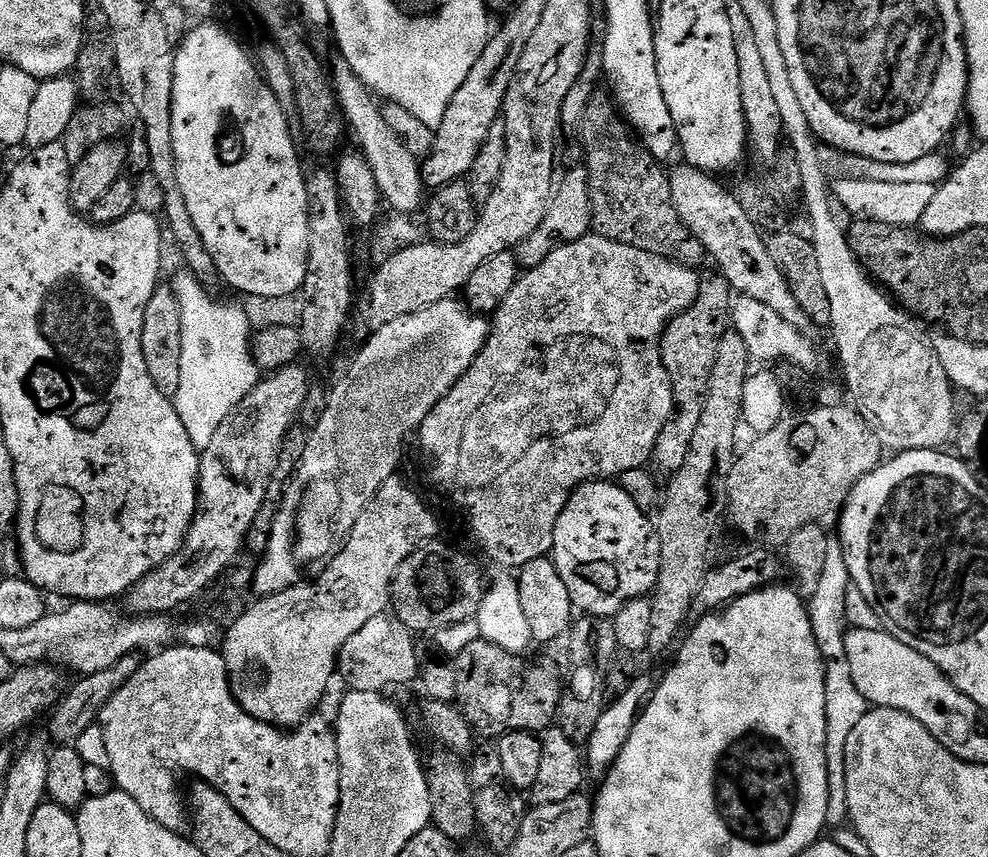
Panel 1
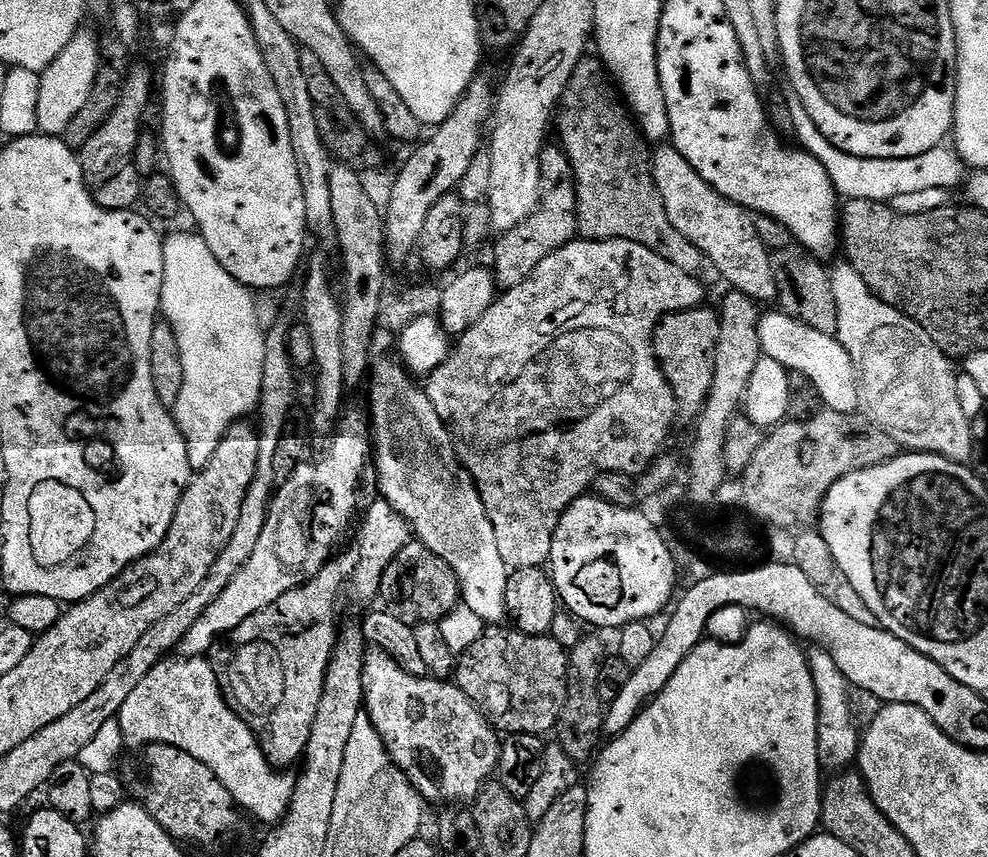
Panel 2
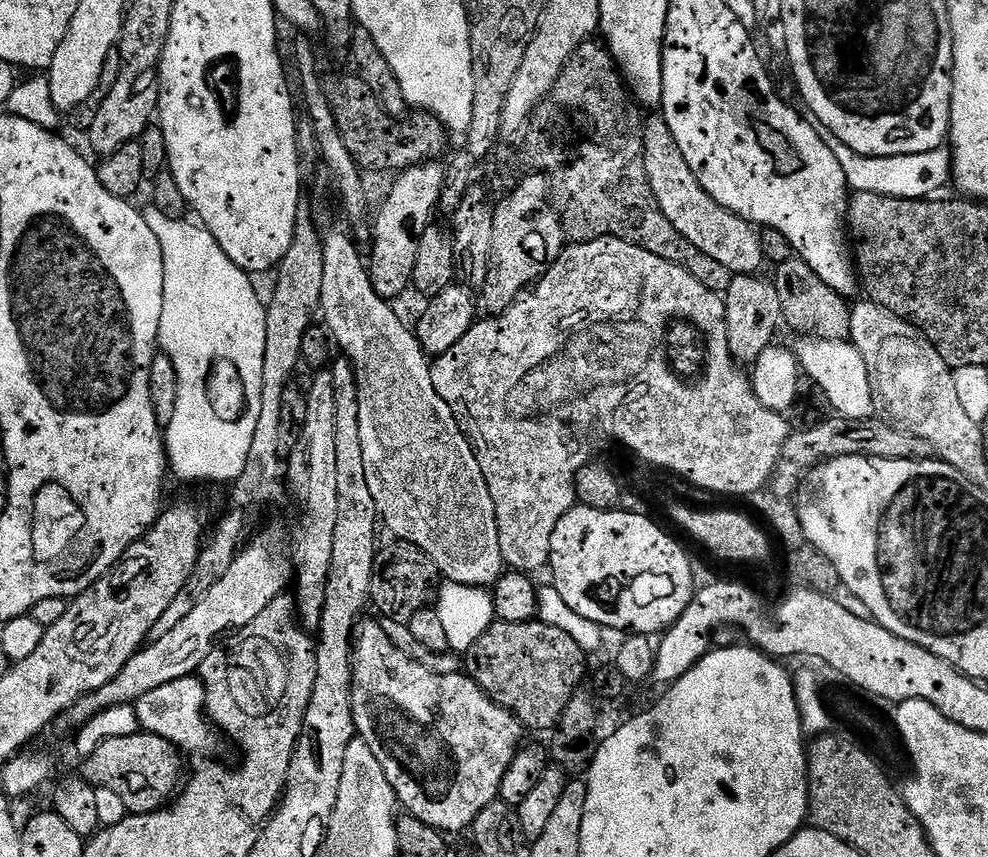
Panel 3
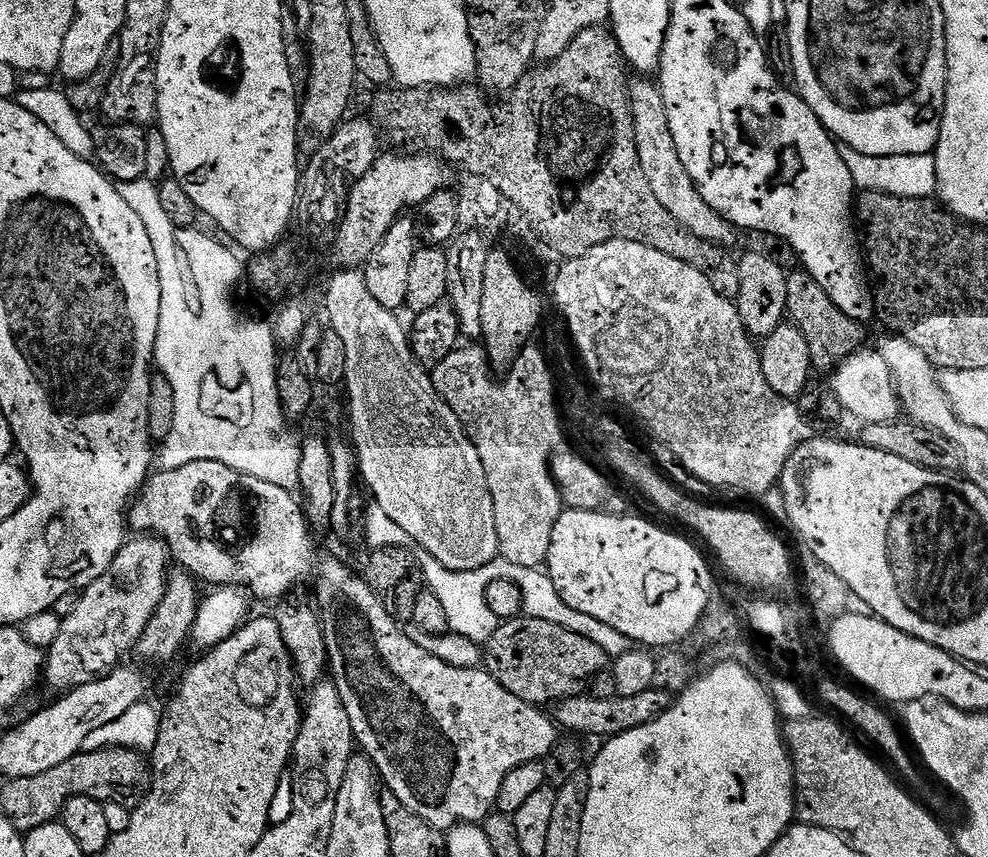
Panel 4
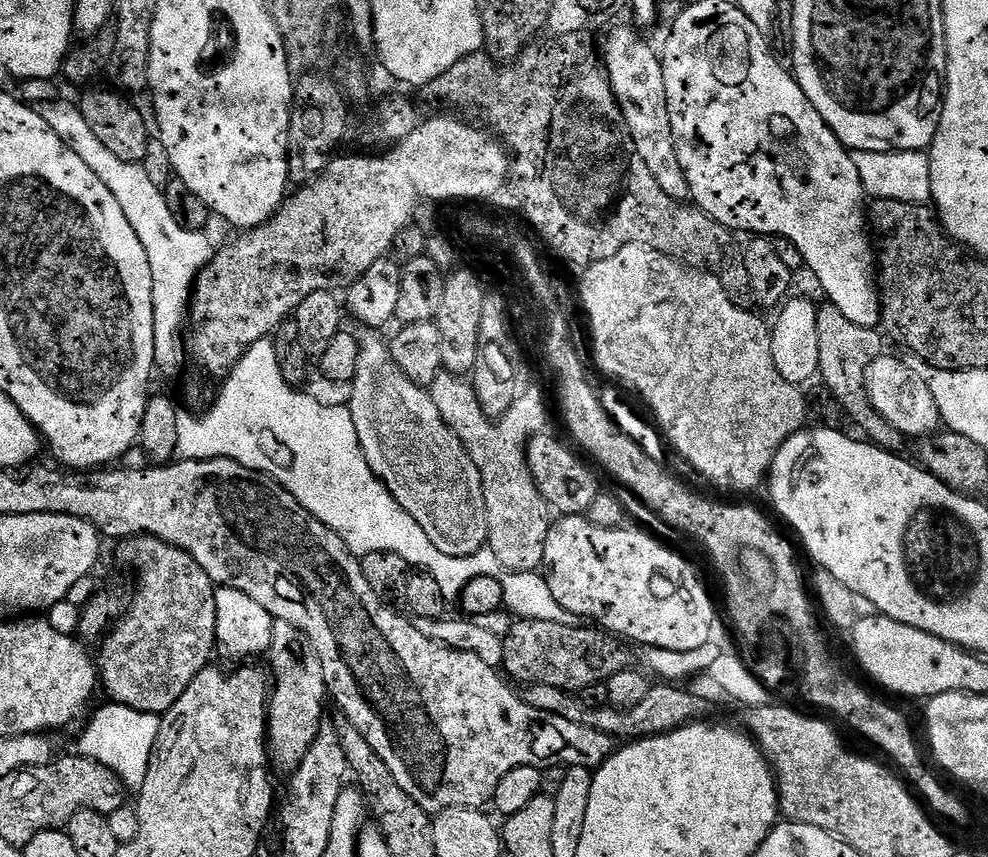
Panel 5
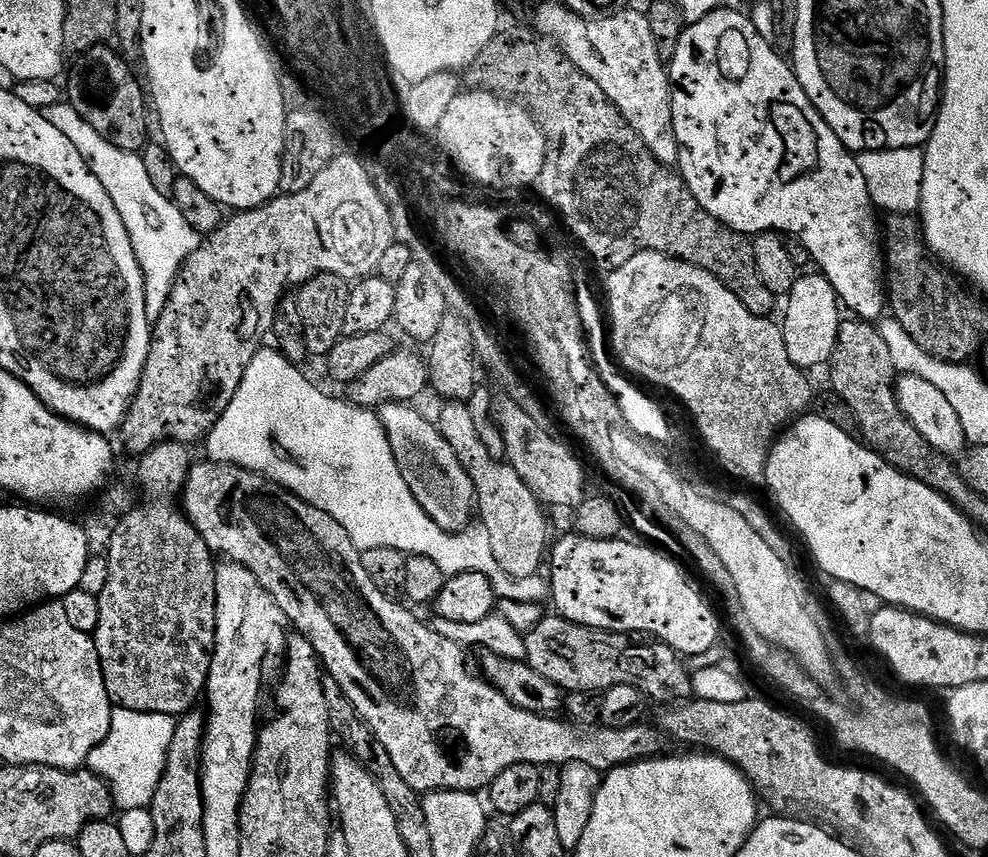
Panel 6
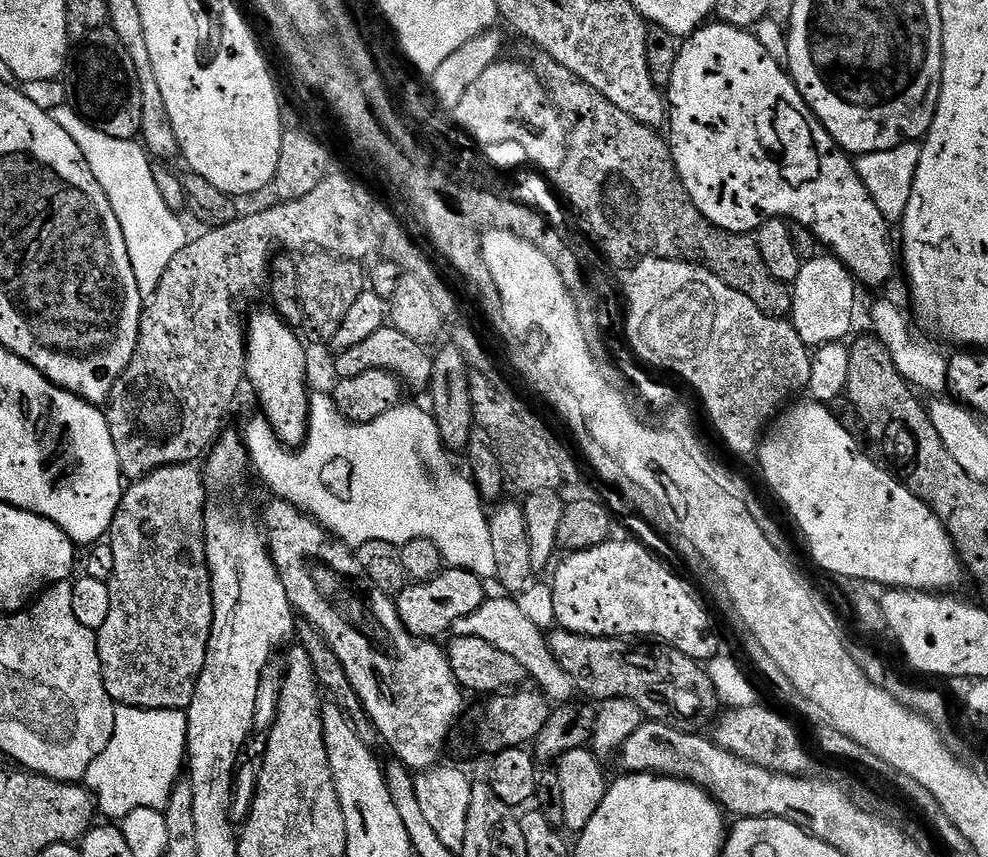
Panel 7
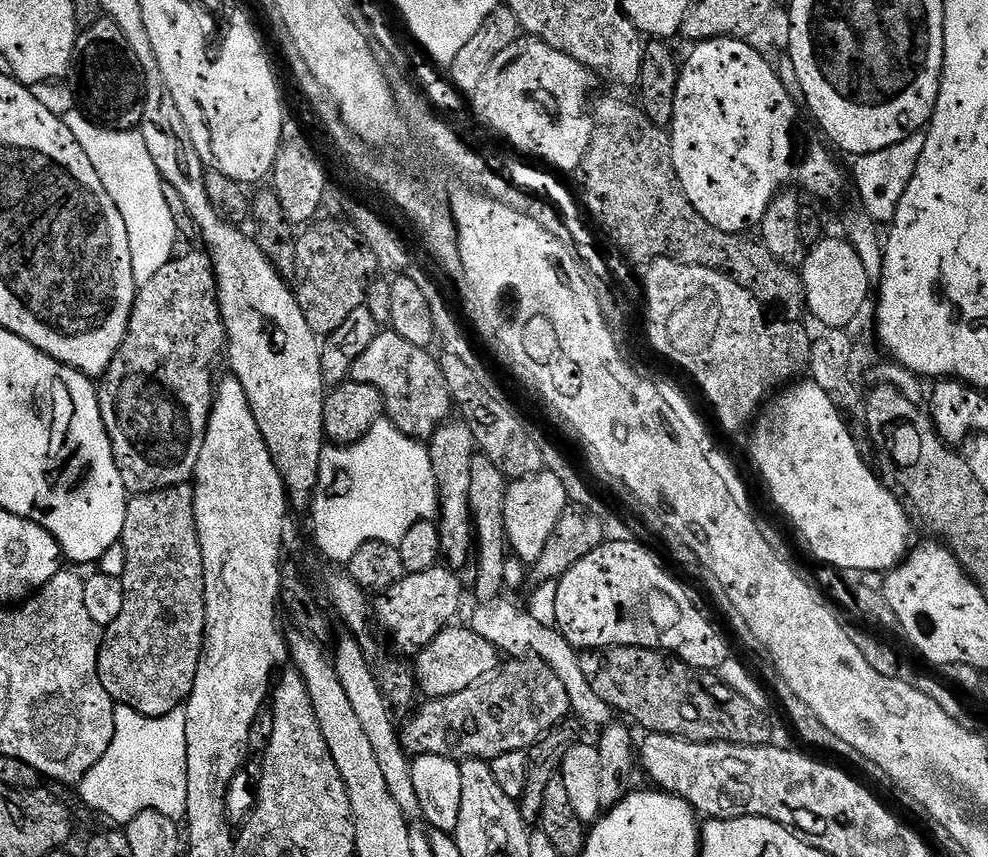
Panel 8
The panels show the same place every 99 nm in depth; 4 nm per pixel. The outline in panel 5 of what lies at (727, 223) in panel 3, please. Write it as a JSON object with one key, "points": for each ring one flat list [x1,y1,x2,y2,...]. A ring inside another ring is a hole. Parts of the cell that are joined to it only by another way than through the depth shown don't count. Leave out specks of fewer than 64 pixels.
{"points":[[613,27,608,37,605,38,604,44,602,40,602,63,605,72,608,73,608,81,612,87,612,93,616,96,616,100,620,104,620,108,624,111,626,118,626,127,632,132,634,138,634,146,636,152,642,157,642,162,646,162,646,170,650,170,650,174,654,174,654,182,658,182,658,186,662,186,662,190,666,190,666,194,670,198,681,202,689,199,690,193,688,183,686,182,686,174,682,170,682,166,676,157,676,143,674,142,674,130,670,126,670,110,666,106,666,86,664,85,664,66,661,57,635,32,637,29,632,28,616,28]]}

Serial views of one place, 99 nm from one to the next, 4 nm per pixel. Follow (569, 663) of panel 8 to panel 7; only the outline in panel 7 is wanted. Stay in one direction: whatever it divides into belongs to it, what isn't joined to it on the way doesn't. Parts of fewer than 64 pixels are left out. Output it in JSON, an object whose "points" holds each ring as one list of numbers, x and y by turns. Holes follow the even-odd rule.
{"points":[[485,599,484,604,474,610,474,614,454,622,452,632,457,636,483,638,485,642,490,642,490,646,502,650,505,654,511,654,525,668,529,677,533,681,536,679,535,687,543,692,549,701,557,705,575,701,578,696,577,686,570,674,566,674,566,670,562,670,560,663,552,656,545,629,539,628,530,618,526,618,515,599,504,599,508,600]]}

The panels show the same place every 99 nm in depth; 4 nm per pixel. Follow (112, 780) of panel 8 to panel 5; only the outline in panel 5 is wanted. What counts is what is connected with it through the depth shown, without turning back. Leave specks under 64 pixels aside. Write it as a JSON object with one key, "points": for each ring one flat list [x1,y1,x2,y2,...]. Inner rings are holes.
{"points":[[108,702,89,722,88,729,81,734,78,752,87,760,114,770,125,789,138,790,146,782,146,770,150,766,150,754,154,750,159,729,160,716,157,713,139,712,127,708,125,704]]}

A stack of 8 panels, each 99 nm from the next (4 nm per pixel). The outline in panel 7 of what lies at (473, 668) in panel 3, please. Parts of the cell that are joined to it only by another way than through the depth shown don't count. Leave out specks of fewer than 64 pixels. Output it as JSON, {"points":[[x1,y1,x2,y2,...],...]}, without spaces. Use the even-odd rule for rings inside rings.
{"points":[[563,630,549,631,547,637,552,656,560,663,562,670,570,674,570,678,583,695,585,692,586,695,593,696,593,698,588,697,593,701,603,702,610,698,629,700,634,702,634,706,638,706,638,710,642,710,642,714,648,720,657,720,660,724,674,726,683,732,694,733,699,733,704,730,704,727,707,729,721,711,722,703,714,688,714,683,708,677,705,665,699,660,692,660,677,648,671,648,666,643,629,642,624,638,583,636]]}

